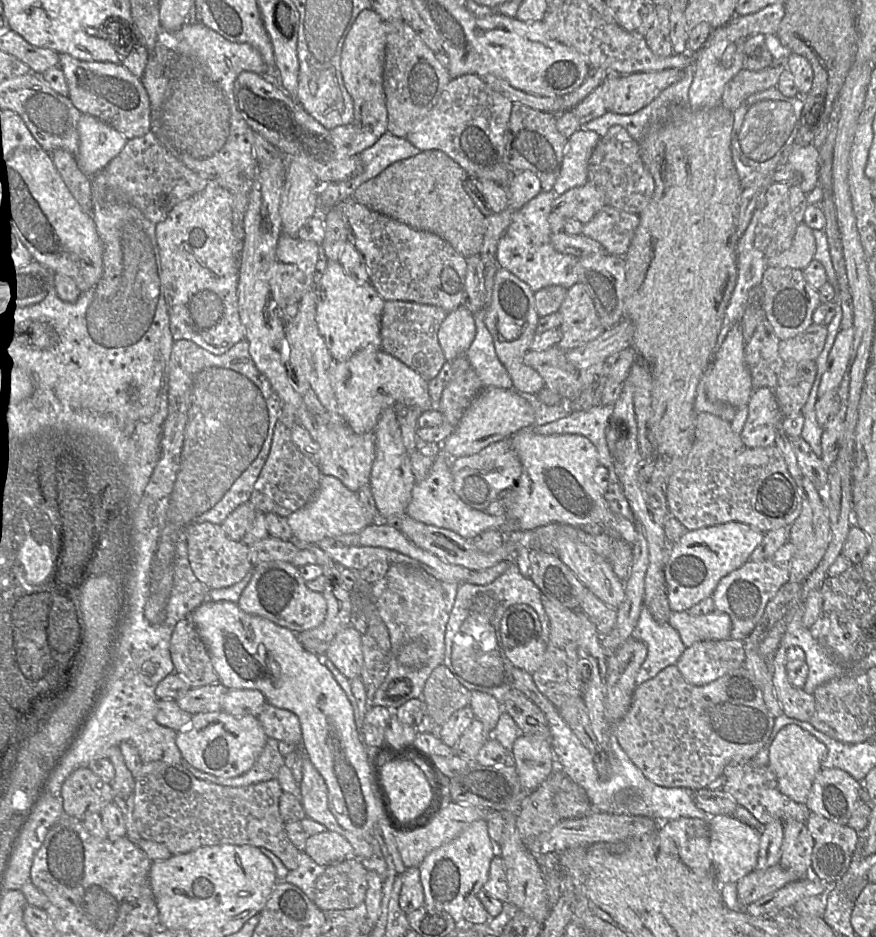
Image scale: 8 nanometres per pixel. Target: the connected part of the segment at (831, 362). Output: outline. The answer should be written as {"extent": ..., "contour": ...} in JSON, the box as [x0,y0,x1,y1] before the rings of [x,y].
{"extent":[818,328,853,397],"contour":[[[853,328],[840,329],[837,333],[826,360],[825,370],[818,388],[818,397],[837,392],[850,358],[853,335]]]}

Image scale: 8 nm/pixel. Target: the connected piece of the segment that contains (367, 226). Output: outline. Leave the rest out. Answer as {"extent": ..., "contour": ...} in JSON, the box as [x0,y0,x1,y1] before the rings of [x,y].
{"extent":[334,198,467,313],"contour":[[[352,198],[338,202],[334,207],[345,217],[348,240],[352,241],[362,255],[369,282],[384,301],[400,300],[428,304],[438,306],[447,313],[461,305],[467,262],[447,241],[434,233],[413,229],[389,216],[375,212]]]}

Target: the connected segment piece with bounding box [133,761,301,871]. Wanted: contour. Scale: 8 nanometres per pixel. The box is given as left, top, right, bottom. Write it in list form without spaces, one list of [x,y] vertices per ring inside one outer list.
[[[163,761],[142,763],[134,779],[133,816],[142,839],[162,843],[172,854],[182,854],[202,846],[222,844],[264,847],[272,851],[289,871],[298,867],[298,856],[301,851],[286,834],[285,822],[279,811],[279,801],[283,790],[276,779],[245,787],[226,787],[196,778],[181,764]]]

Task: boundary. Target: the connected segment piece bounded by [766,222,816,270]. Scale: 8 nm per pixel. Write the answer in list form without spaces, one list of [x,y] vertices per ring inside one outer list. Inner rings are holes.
[[[804,222],[797,223],[791,246],[783,253],[766,259],[766,265],[777,268],[803,270],[812,259],[816,250],[812,229]]]

